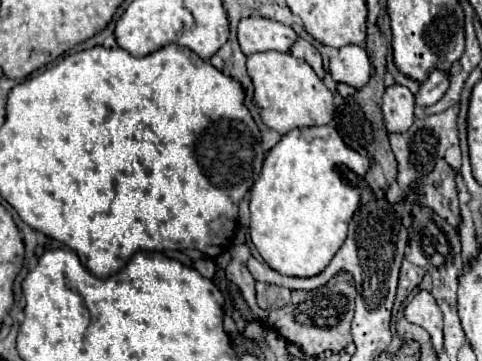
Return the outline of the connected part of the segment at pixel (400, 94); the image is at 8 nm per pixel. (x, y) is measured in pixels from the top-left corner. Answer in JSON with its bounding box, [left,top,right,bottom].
[382,83,414,133]

